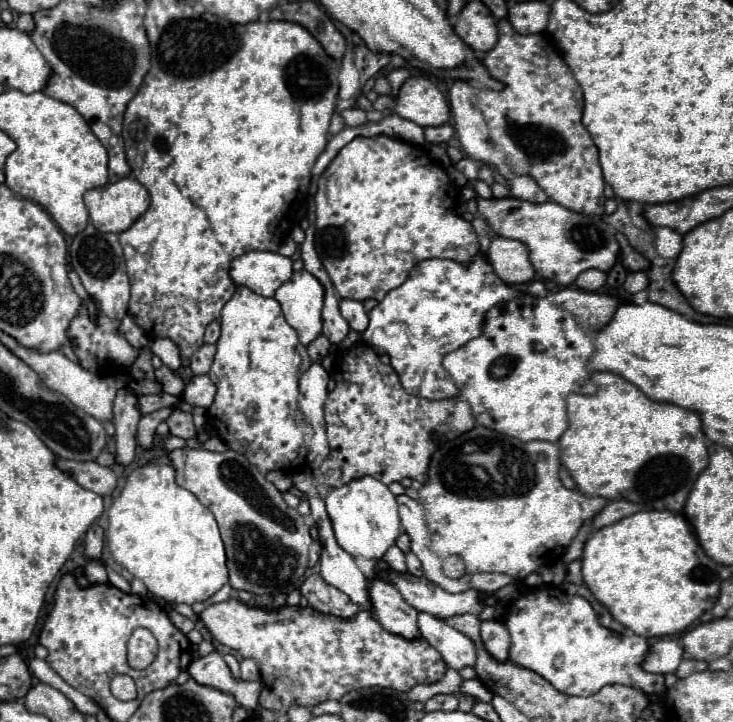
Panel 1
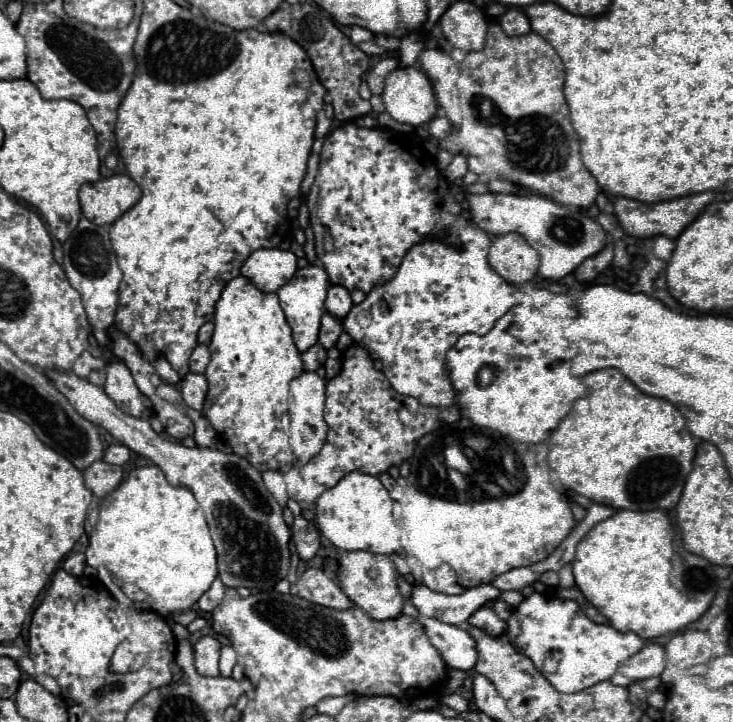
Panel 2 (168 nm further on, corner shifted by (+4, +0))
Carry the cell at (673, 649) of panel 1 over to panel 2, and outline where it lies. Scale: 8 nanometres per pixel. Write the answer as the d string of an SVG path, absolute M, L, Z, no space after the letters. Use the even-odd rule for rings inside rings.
M647 644L643 650L639 650L635 656L619 664L619 672L627 676L633 682L643 682L647 678L659 676L665 668L663 660L663 646L659 644Z

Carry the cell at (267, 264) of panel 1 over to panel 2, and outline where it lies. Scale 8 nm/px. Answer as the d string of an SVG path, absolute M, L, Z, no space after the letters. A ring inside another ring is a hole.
M280 248L255 250L243 264L241 274L247 276L261 292L277 292L297 272L297 256Z

